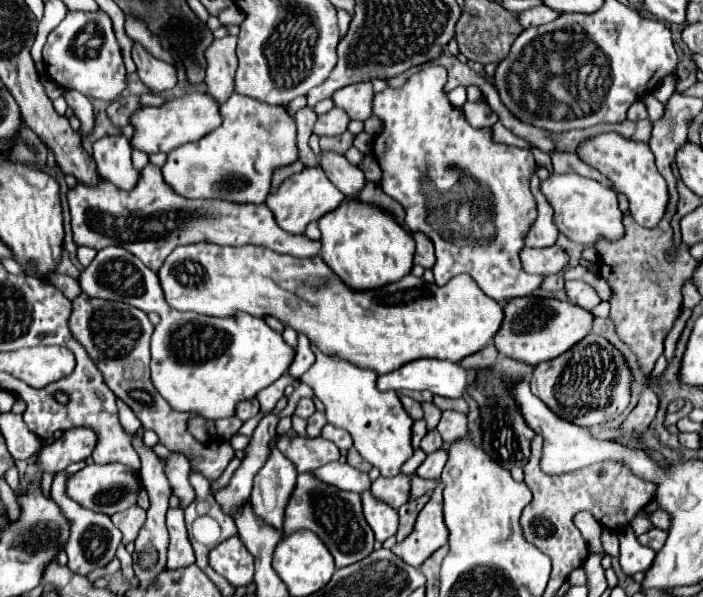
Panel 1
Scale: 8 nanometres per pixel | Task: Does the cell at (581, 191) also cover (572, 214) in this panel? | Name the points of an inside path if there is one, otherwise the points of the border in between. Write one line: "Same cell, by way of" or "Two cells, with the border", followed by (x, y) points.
Same cell, by way of (590, 199)

